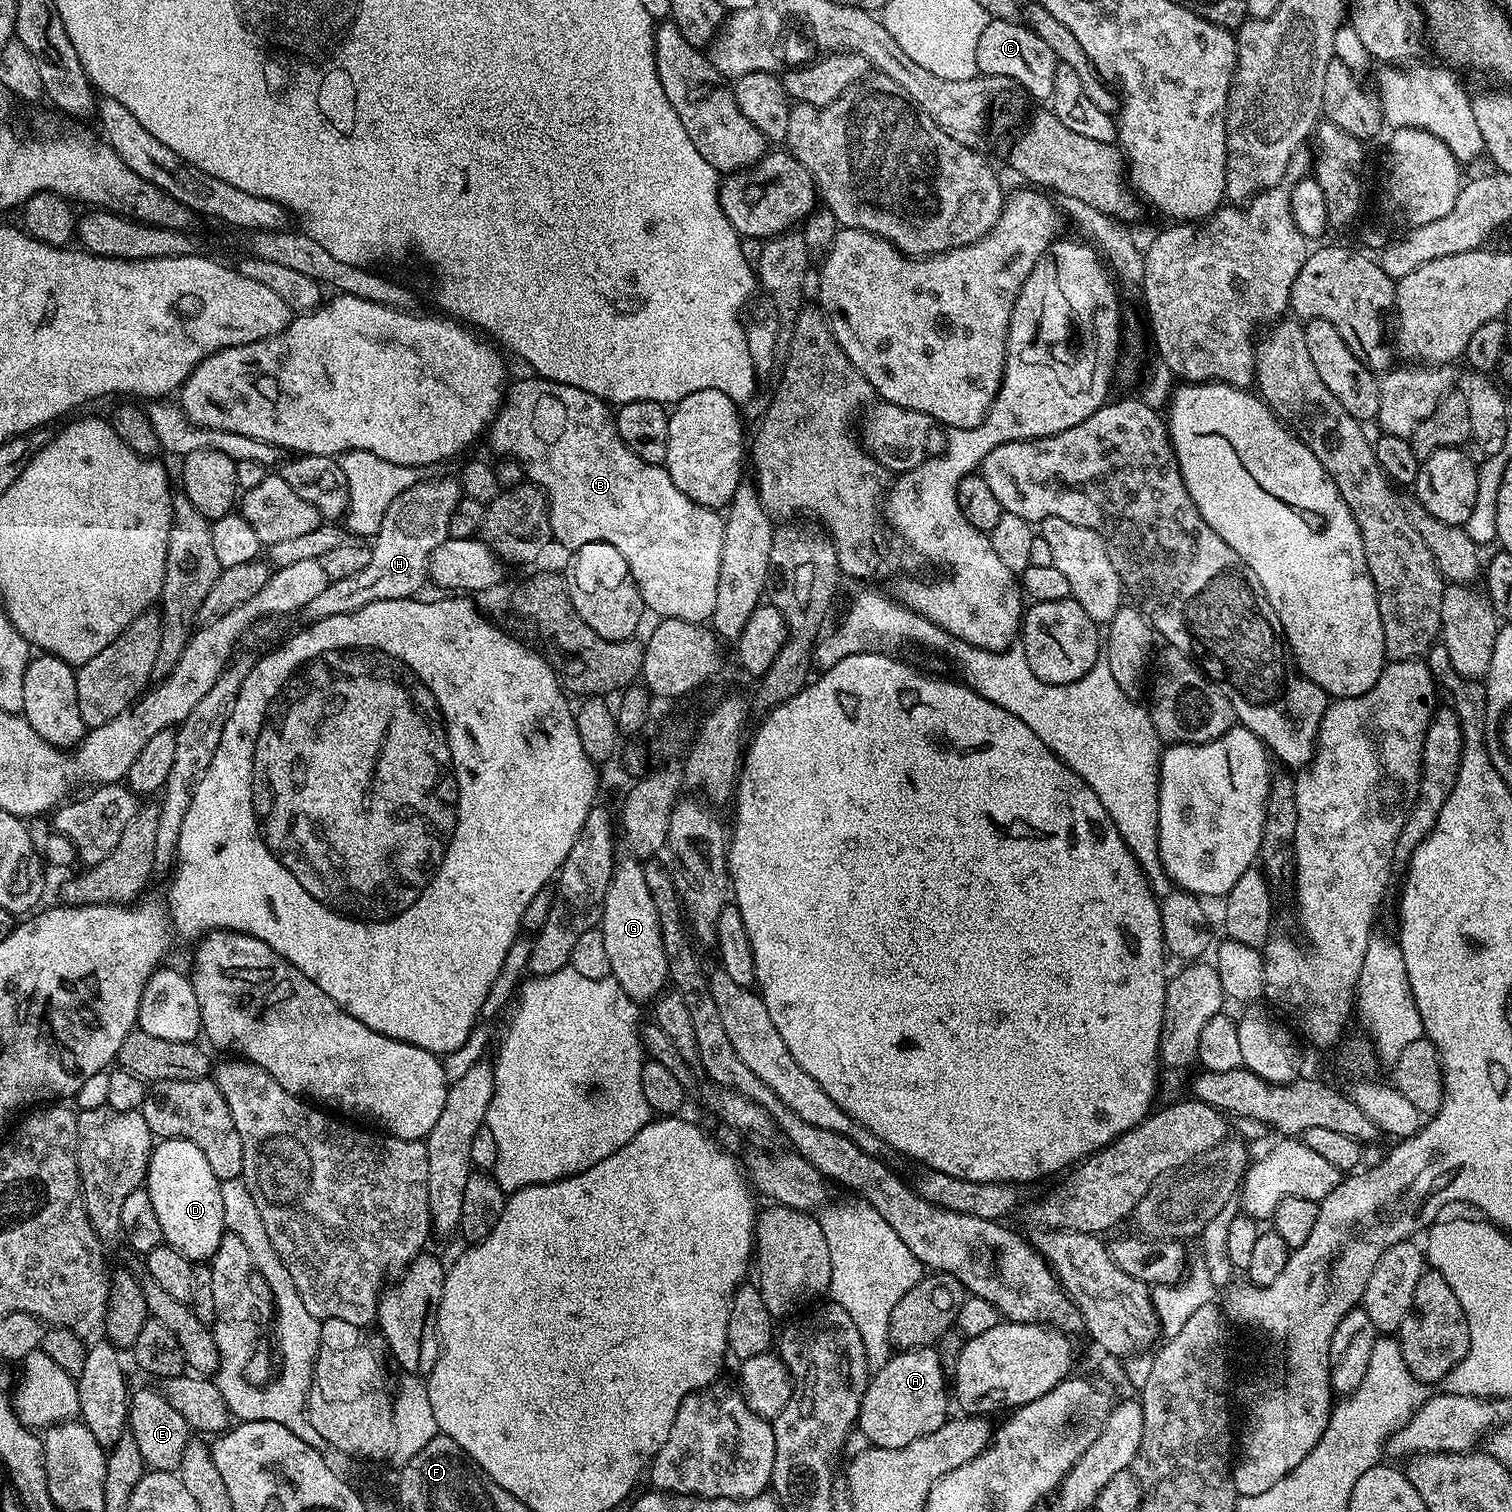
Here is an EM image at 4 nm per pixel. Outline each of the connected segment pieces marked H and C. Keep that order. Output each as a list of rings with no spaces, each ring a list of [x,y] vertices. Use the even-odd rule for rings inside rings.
[[[444,476],[441,480],[421,479],[419,483],[403,490],[390,506],[386,507],[386,512],[382,517],[381,528],[377,530],[374,539],[371,541],[370,562],[366,562],[366,567],[358,570],[350,578],[341,580],[330,580],[322,594],[311,599],[304,608],[301,608],[298,616],[304,619],[305,625],[317,624],[322,618],[334,618],[338,614],[350,614],[354,610],[362,610],[362,606],[370,606],[370,602],[390,602],[391,600],[410,600],[417,595],[416,592],[423,584],[426,584],[428,575],[428,559],[442,542],[446,542],[450,537],[450,517],[454,515],[454,510],[460,505],[462,499],[462,489],[459,479]]]
[[[989,19],[982,38],[978,38],[976,71],[982,76],[1001,76],[1013,85],[1021,84],[1036,100],[1047,101],[1054,90],[1058,61],[1054,50],[1034,34],[1027,23]],[[1016,83],[1016,84],[1015,84]]]

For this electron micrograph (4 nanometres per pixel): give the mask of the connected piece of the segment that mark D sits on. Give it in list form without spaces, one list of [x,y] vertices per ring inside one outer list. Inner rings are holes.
[[[160,1140],[152,1150],[146,1187],[150,1194],[150,1202],[154,1202],[154,1211],[158,1213],[158,1223],[162,1226],[164,1243],[169,1248],[181,1252],[190,1261],[211,1261],[218,1250],[219,1243],[223,1240],[226,1229],[220,1181],[214,1174],[214,1170],[210,1170],[210,1162],[206,1162],[206,1154],[202,1154],[202,1150],[198,1150],[198,1146],[194,1146],[194,1142]]]

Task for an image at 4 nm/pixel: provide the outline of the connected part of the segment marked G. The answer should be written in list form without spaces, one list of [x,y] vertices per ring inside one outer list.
[[[635,858],[627,859],[617,859],[612,869],[612,881],[606,890],[598,927],[606,938],[611,975],[631,1000],[645,1002],[665,991],[669,983],[668,963],[662,942],[660,915],[654,906],[650,887],[646,886],[644,864]]]

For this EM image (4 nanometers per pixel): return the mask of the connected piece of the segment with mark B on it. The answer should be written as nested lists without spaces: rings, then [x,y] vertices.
[[[531,378],[532,380],[520,380],[516,385],[513,383],[507,389],[506,399],[500,405],[500,411],[492,420],[490,427],[486,432],[486,440],[492,443],[492,448],[500,458],[516,460],[524,468],[525,477],[531,483],[537,484],[548,497],[548,509],[550,510],[550,526],[552,527],[552,540],[567,550],[575,550],[586,546],[586,542],[606,542],[626,558],[626,566],[630,566],[630,574],[634,578],[636,588],[640,592],[640,597],[644,600],[645,609],[649,613],[657,612],[657,617],[667,618],[669,620],[685,620],[691,624],[704,624],[711,621],[712,611],[715,608],[715,599],[717,597],[719,567],[722,563],[722,540],[724,521],[721,513],[714,508],[707,508],[682,494],[678,486],[670,478],[667,468],[642,462],[634,450],[622,442],[622,438],[616,429],[616,418],[613,409],[605,401],[598,399],[594,394],[590,394],[581,388],[575,388],[569,384],[559,384],[553,380],[543,378]]]

